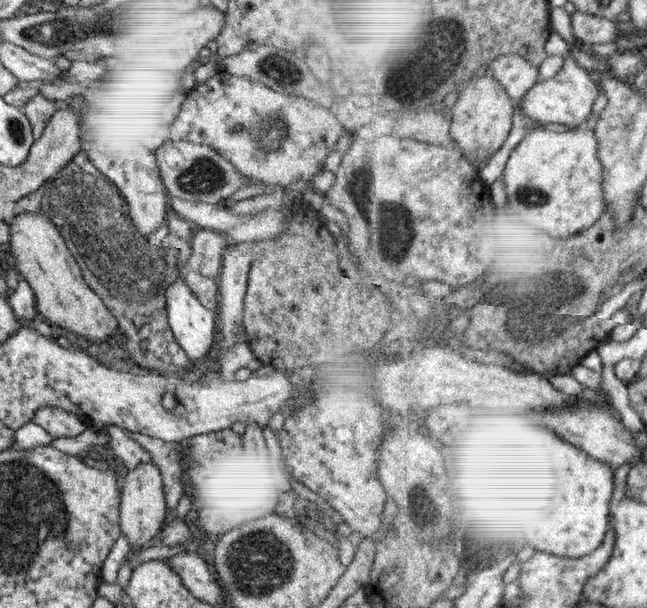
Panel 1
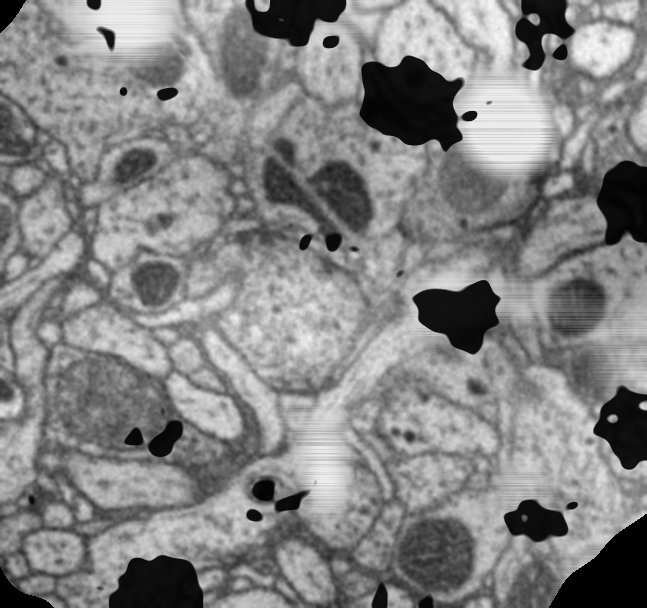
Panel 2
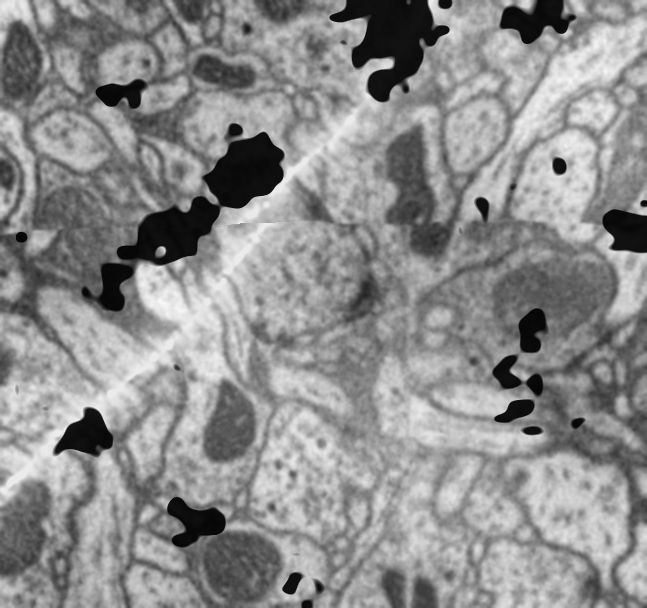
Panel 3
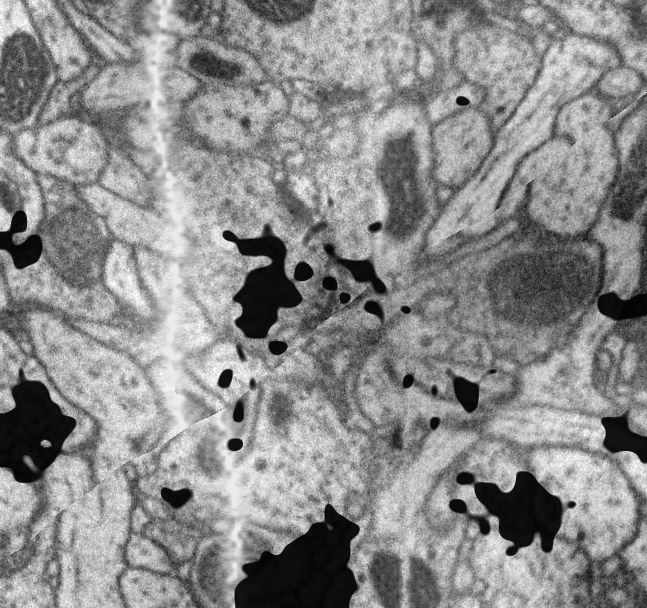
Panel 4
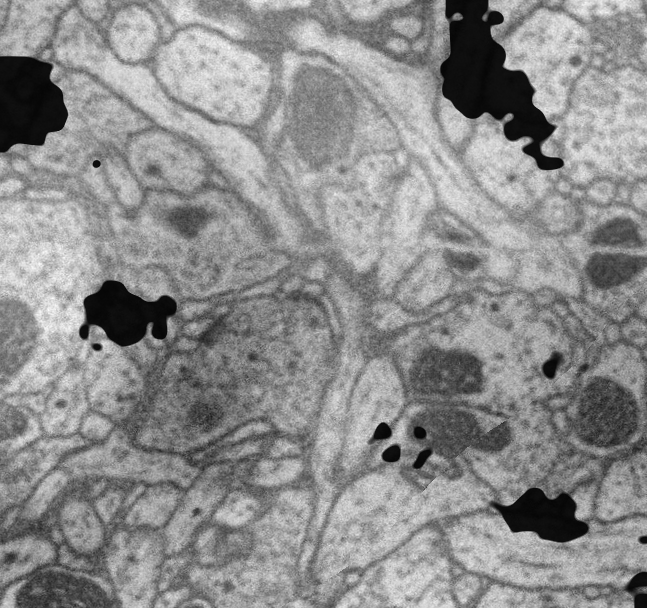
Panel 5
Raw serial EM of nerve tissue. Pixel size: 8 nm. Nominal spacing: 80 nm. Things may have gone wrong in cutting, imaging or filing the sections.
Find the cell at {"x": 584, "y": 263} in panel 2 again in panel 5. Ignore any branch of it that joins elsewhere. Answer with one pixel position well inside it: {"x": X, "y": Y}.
{"x": 533, "y": 67}

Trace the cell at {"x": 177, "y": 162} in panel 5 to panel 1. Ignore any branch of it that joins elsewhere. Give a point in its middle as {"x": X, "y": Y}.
{"x": 484, "y": 116}

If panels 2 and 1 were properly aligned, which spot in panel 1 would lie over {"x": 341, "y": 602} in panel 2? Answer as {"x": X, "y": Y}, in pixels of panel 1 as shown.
{"x": 148, "y": 538}

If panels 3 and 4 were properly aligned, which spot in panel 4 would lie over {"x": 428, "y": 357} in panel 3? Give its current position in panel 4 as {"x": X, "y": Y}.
{"x": 424, "y": 344}

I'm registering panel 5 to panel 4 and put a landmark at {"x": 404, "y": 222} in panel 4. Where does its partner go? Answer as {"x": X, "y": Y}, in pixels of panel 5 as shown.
{"x": 232, "y": 214}

